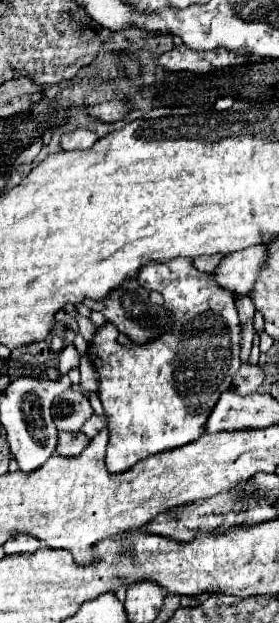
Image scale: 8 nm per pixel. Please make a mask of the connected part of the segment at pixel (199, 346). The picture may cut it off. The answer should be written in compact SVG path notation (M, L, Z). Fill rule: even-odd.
M178 257L178 259L172 259L168 263L148 263L140 269L138 273L138 283L146 289L146 291L158 291L162 293L164 297L164 305L170 309L170 317L172 317L172 333L164 333L160 335L156 341L152 343L146 343L146 345L120 345L116 341L118 337L118 329L112 325L112 323L106 323L104 327L98 329L96 333L96 339L94 339L94 345L88 349L88 353L92 355L92 361L96 365L96 371L98 371L98 377L100 377L100 391L98 391L98 397L104 405L104 411L108 415L108 429L110 429L110 441L108 441L108 449L106 449L106 467L110 473L122 473L122 471L128 471L134 463L138 463L140 459L146 459L150 455L156 455L156 453L164 453L164 451L172 451L176 447L182 447L186 443L192 443L194 439L198 439L204 429L206 429L206 419L210 417L210 411L214 409L214 405L218 403L222 391L228 391L232 387L232 375L240 369L240 337L242 337L242 327L240 327L240 319L238 319L238 313L236 313L236 303L234 303L234 293L226 291L226 289L220 289L216 283L214 283L214 277L208 275L208 273L200 273L194 265L192 265L192 259L186 259L186 257Z

